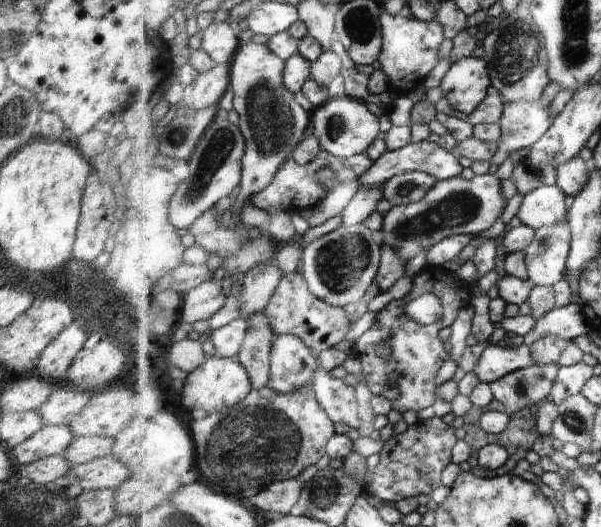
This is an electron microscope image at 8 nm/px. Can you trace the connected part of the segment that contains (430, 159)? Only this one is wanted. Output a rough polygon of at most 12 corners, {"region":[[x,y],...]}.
{"region":[[428,141],[387,151],[358,178],[360,189],[385,186],[402,172],[439,180],[470,172],[459,157]]}

